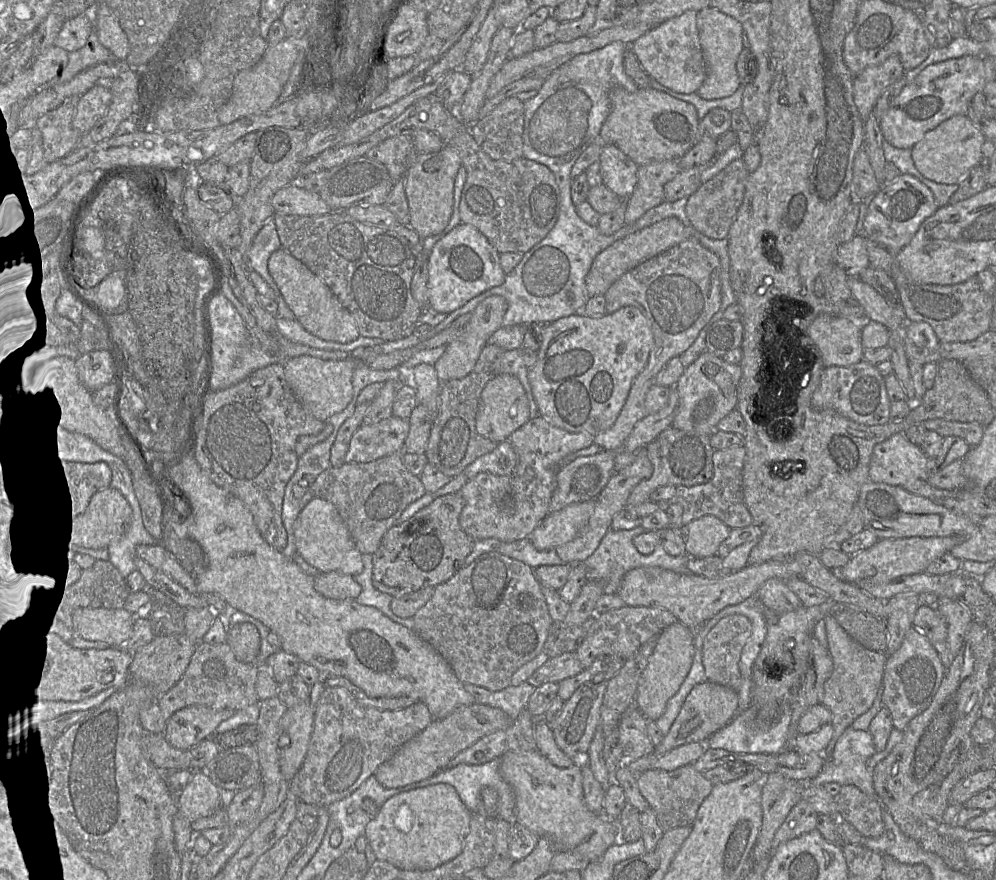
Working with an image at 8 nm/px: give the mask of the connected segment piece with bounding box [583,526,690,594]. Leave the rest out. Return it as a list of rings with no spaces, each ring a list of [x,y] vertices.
[[[642,526],[629,530],[609,529],[602,538],[597,549],[583,561],[586,569],[587,581],[599,581],[604,587],[604,594],[617,593],[624,575],[631,569],[640,567],[661,567],[681,574],[690,574],[687,570],[689,556],[683,555],[674,557],[669,555],[661,542],[651,554],[641,554],[634,546],[633,539],[647,532]]]

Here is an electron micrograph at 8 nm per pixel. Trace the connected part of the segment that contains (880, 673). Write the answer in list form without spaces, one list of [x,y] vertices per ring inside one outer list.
[[[827,615],[823,620],[828,640],[827,649],[833,661],[833,672],[825,682],[822,693],[822,704],[832,713],[833,736],[822,753],[826,759],[830,759],[839,737],[856,718],[870,709],[880,689],[883,690],[888,655],[886,652],[868,650],[855,642],[832,615]]]

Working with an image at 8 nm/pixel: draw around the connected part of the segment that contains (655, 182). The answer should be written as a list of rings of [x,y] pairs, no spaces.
[[[677,160],[655,161],[638,166],[637,184],[631,196],[627,198],[624,224],[633,224],[649,209],[662,203],[664,186],[680,171]]]

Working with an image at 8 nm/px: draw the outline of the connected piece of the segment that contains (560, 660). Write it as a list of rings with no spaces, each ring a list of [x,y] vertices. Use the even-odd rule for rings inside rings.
[[[566,652],[549,658],[526,681],[532,686],[538,687],[548,682],[559,683],[563,679],[573,677],[581,671],[583,671],[583,667],[576,652]]]

